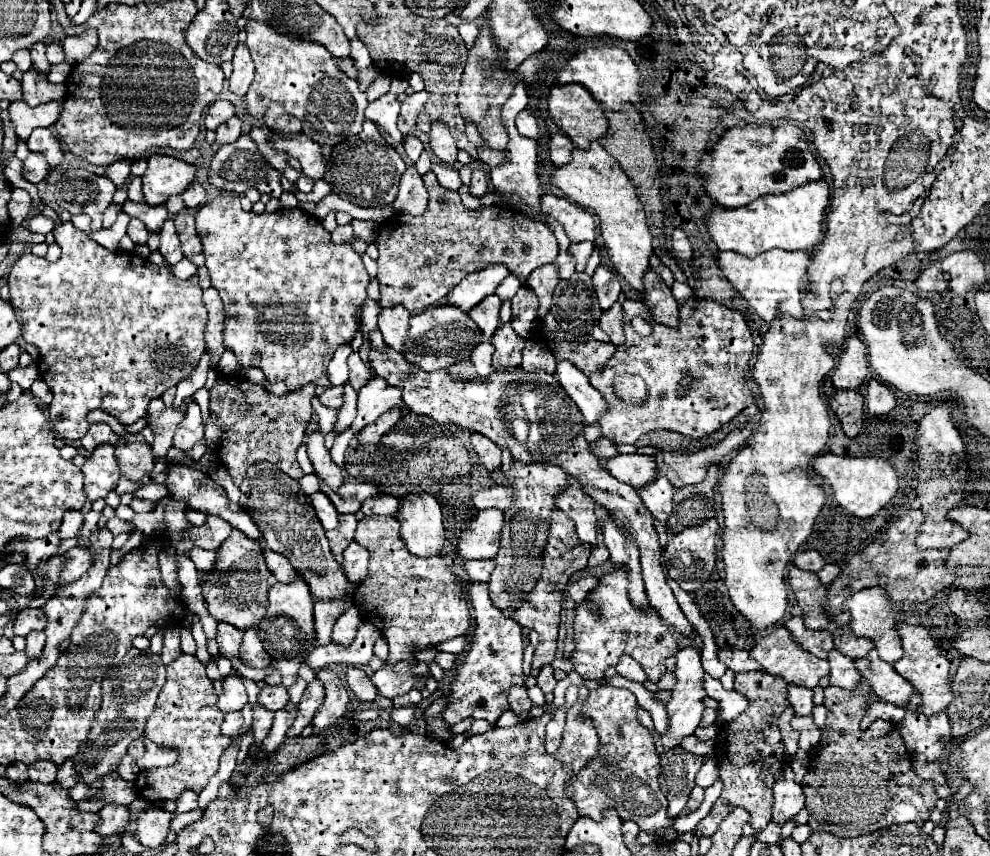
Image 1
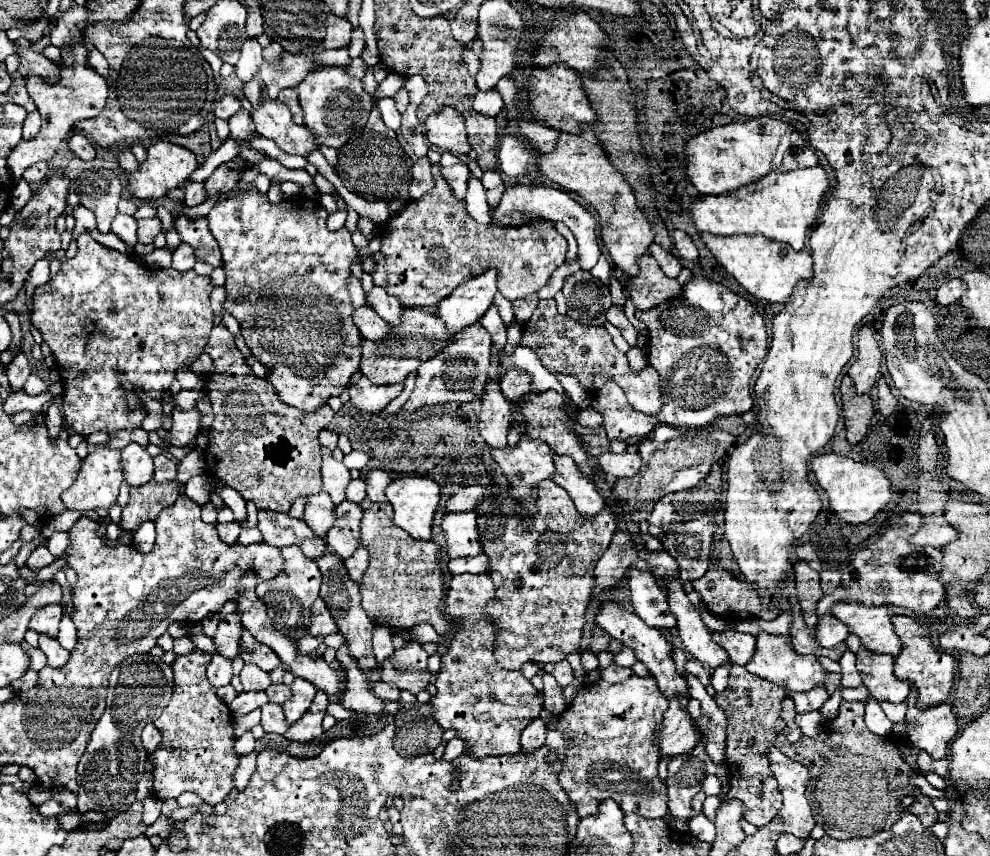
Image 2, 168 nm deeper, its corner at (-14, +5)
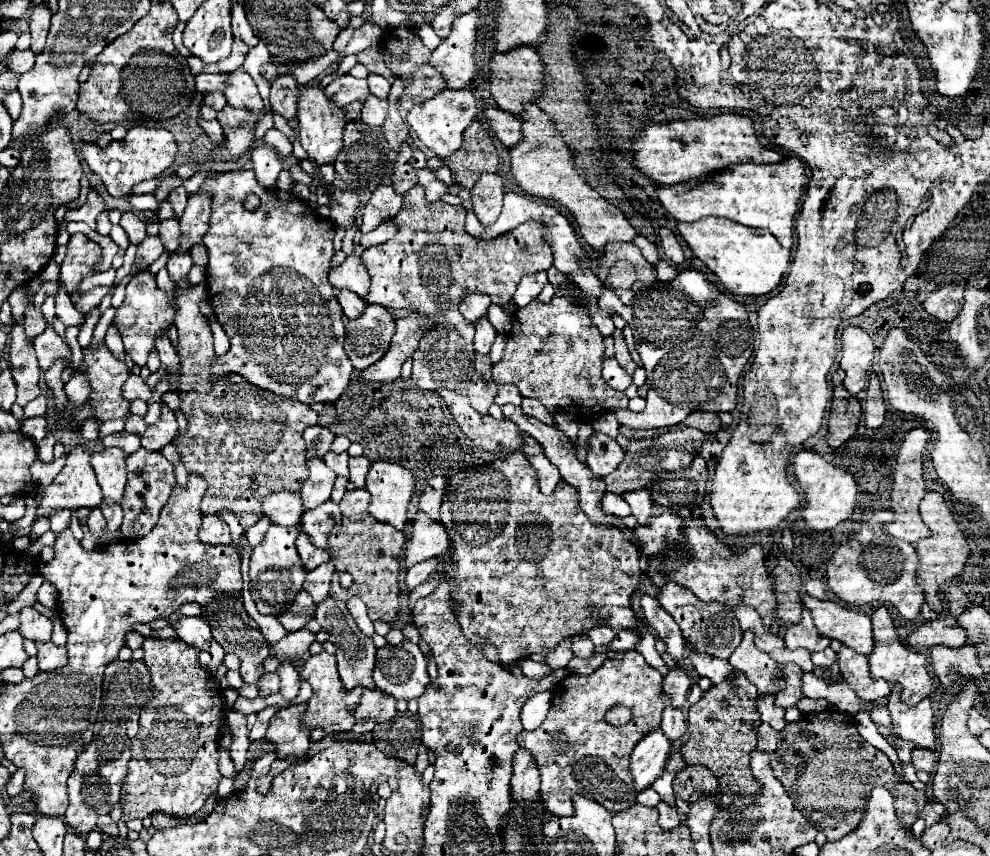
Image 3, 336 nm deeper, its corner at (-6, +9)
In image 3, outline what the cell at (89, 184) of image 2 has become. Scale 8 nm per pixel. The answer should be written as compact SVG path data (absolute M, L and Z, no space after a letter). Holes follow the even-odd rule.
M91 187L89 189L89 195L87 195L87 201L83 203L81 209L71 209L65 213L65 221L85 221L91 229L95 229L97 225L97 217L105 211L105 201L101 197L101 193Z

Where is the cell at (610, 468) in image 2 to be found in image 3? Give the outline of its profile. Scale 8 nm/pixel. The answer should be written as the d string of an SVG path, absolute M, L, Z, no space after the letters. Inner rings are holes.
M593 433L589 439L589 453L587 453L587 467L593 471L593 475L605 477L617 469L617 465L625 459L625 451L617 445L615 439Z

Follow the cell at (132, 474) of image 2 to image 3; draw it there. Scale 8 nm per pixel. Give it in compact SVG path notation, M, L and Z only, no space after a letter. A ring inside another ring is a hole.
M119 447L103 449L99 453L93 453L91 465L95 467L99 485L103 489L103 503L119 503L125 491L127 483L127 471L125 471L125 459L127 455Z

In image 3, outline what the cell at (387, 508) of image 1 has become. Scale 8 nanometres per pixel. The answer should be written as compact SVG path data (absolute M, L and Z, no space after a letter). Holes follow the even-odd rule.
M349 457L349 469L351 469L349 481L355 483L357 489L365 489L365 479L371 469L371 463L365 457Z

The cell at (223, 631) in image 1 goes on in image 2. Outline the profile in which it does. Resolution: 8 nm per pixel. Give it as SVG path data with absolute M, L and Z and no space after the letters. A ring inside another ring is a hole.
M237 613L225 615L219 621L215 635L211 637L217 653L223 655L223 657L229 657L229 659L237 657L239 655L239 635L241 635L241 631L243 631L243 627L241 627L239 615Z

